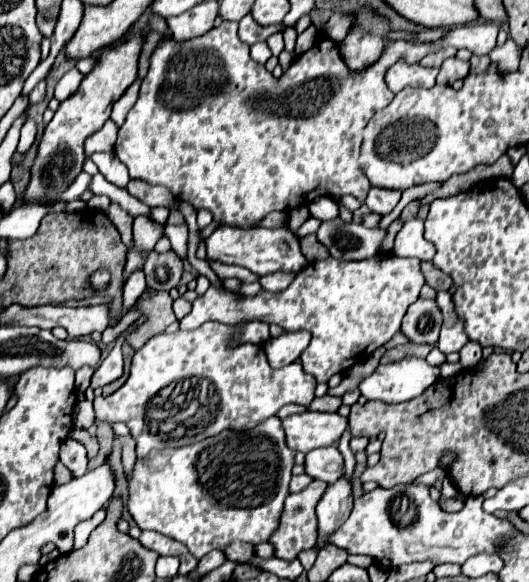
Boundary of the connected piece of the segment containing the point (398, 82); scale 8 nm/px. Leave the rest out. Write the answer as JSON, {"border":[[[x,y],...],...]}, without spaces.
{"border":[[[400,60],[386,72],[386,84],[394,94],[402,92],[406,86],[432,88],[434,80],[436,80],[436,74],[438,74],[436,68],[424,68],[420,64],[408,66],[406,62]]]}

